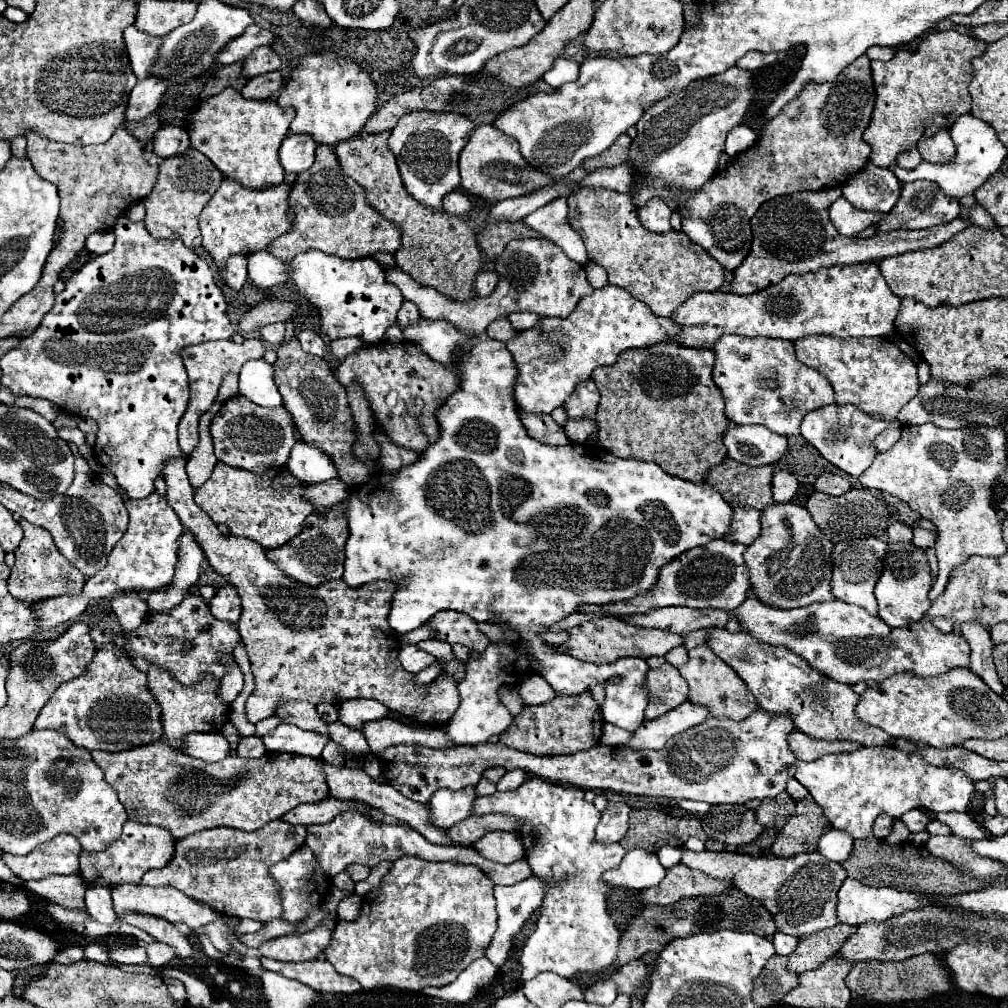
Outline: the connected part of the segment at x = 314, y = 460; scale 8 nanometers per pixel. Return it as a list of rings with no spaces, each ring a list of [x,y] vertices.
[[[297,442],[297,446],[291,450],[289,462],[285,464],[301,482],[323,482],[337,478],[337,470],[319,448],[309,446],[305,442]]]

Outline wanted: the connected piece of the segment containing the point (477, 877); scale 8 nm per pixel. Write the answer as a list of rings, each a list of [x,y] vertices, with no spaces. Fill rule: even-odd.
[[[403,856],[393,862],[393,868],[381,880],[381,886],[363,898],[359,918],[355,922],[337,922],[331,944],[325,948],[325,956],[339,974],[355,978],[367,990],[391,986],[399,990],[419,992],[427,986],[451,984],[461,970],[465,970],[473,960],[483,956],[483,950],[489,946],[495,930],[497,912],[493,884],[479,868],[451,862],[433,864],[415,856]],[[453,926],[463,926],[463,934],[453,936]]]

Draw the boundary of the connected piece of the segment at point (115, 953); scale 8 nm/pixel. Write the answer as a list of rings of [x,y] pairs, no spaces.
[[[117,948],[117,950],[107,950],[109,958],[119,964],[147,964],[147,954],[145,948]]]

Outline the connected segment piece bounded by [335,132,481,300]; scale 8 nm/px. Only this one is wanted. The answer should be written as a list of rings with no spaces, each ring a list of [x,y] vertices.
[[[391,132],[367,138],[355,136],[347,142],[339,142],[335,150],[341,168],[367,190],[367,198],[387,220],[393,220],[403,228],[403,248],[395,254],[397,266],[419,284],[433,286],[451,300],[469,300],[475,296],[473,278],[481,270],[481,252],[477,248],[475,232],[465,220],[451,218],[441,210],[427,210],[403,190],[395,156],[387,144],[389,134]]]

